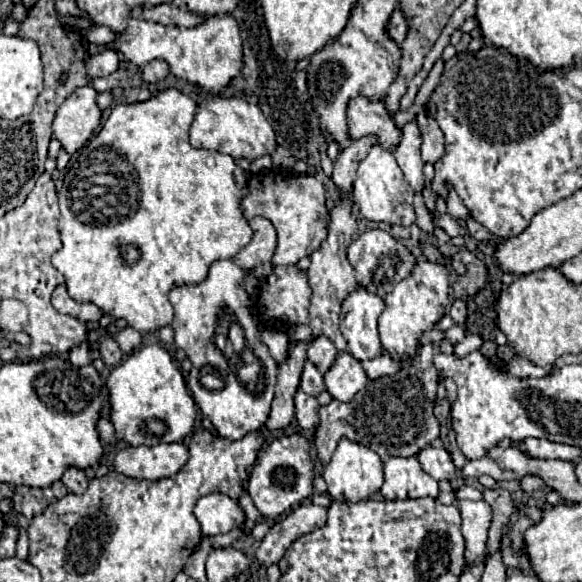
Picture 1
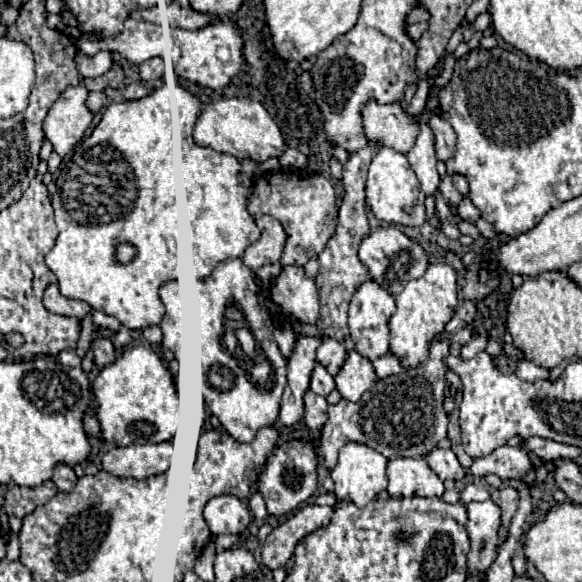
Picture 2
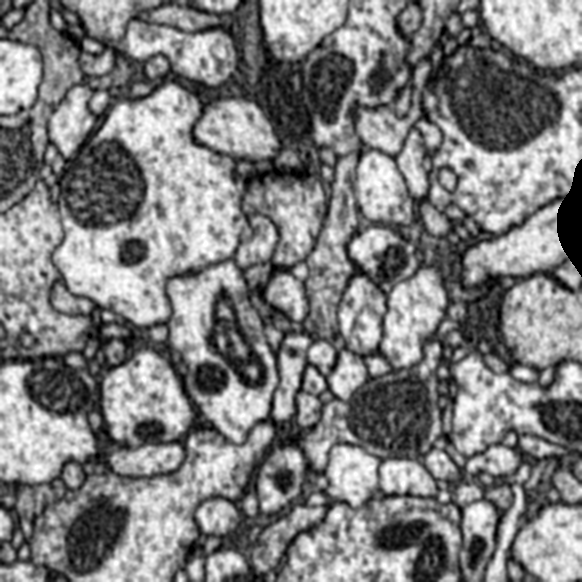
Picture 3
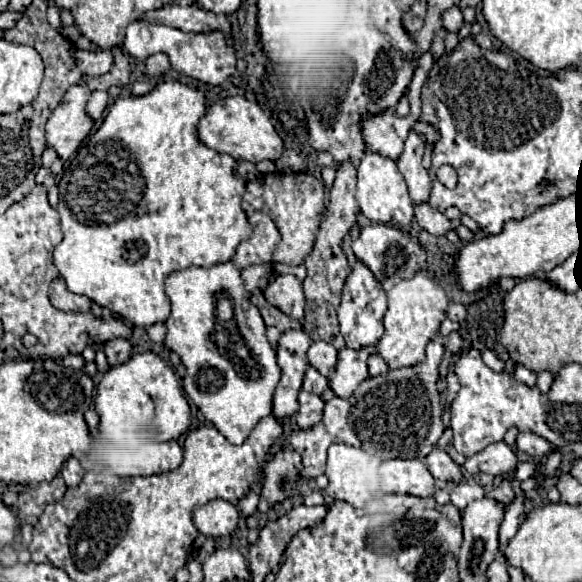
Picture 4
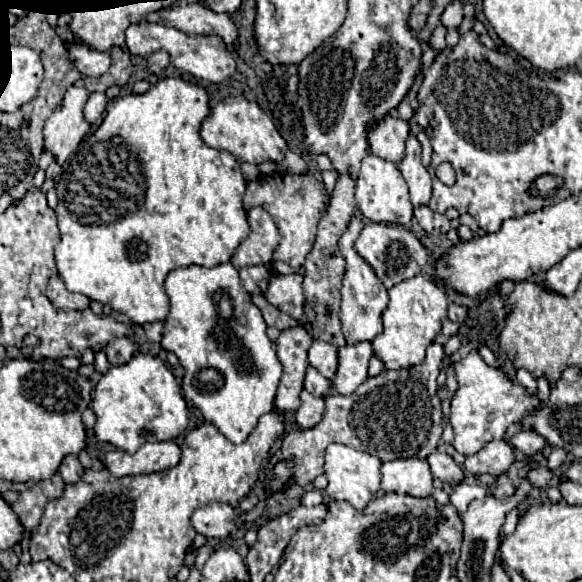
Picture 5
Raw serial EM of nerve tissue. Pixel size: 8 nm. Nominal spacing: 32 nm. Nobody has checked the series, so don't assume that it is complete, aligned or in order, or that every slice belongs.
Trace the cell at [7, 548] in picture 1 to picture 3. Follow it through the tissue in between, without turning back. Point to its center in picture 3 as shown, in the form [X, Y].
[8, 556]

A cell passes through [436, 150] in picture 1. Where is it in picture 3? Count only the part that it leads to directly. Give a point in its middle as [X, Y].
[432, 135]

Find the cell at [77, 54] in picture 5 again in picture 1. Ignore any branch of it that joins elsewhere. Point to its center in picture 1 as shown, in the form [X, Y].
[101, 66]

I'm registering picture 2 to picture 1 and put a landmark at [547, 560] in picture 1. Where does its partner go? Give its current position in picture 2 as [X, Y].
[554, 560]

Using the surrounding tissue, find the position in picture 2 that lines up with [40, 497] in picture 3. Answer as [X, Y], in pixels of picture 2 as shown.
[30, 497]

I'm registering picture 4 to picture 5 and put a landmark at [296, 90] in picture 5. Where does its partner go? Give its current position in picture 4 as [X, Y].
[296, 90]

